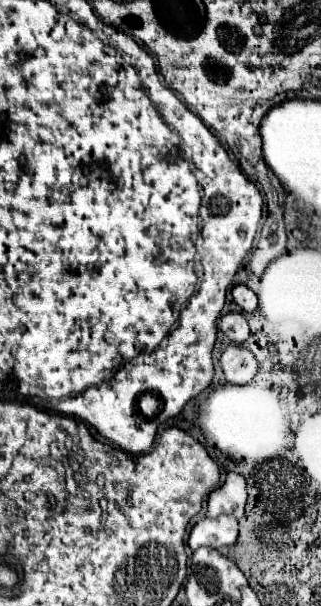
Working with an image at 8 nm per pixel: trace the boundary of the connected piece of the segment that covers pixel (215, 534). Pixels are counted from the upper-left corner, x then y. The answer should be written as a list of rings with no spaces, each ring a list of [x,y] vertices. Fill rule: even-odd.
[[[222,515],[218,519],[204,517],[192,527],[188,545],[194,551],[202,545],[212,549],[222,549],[222,547],[234,545],[236,537],[238,537],[238,521],[230,519],[230,515]]]

